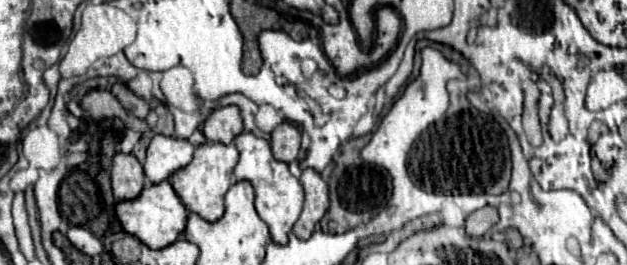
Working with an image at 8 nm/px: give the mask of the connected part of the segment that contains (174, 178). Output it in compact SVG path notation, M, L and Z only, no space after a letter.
M207 141L205 145L195 149L193 161L189 165L177 169L169 179L173 189L181 197L183 205L187 207L187 211L197 213L197 215L201 215L203 219L209 219L209 221L217 221L223 215L223 211L225 211L225 205L223 205L225 191L231 187L233 167L237 165L237 159L239 159L237 147L235 145L223 145L219 141L215 141L215 143Z

